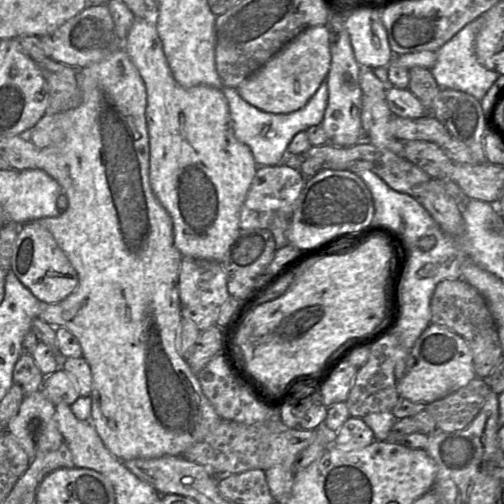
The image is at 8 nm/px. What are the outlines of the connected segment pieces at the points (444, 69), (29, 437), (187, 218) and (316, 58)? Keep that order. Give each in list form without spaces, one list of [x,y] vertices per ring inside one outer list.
[[[479,16],[465,25],[436,52],[436,62],[430,71],[439,85],[440,90],[448,88],[462,91],[474,96],[480,101],[497,80],[499,74],[481,65],[475,54],[475,39],[482,25],[483,16]]]
[[[39,389],[24,396],[17,414],[6,424],[31,460],[37,452],[57,449],[64,442],[54,413],[55,405]]]
[[[152,16],[143,19],[135,19],[126,39],[123,42],[123,48],[126,50],[133,64],[136,66],[146,89],[147,106],[146,106],[146,124],[149,136],[149,180],[152,191],[161,205],[166,209],[173,221],[174,245],[180,251],[183,258],[193,258],[199,260],[221,262],[233,243],[240,234],[240,212],[246,199],[253,178],[258,170],[257,163],[254,160],[250,148],[238,141],[234,135],[232,120],[229,113],[227,99],[222,91],[205,85],[198,85],[191,88],[185,88],[179,85],[174,79],[168,66],[161,39],[158,35],[156,25]]]
[[[310,27],[286,43],[273,57],[237,88],[243,100],[258,109],[287,114],[304,107],[327,77],[331,65],[330,27]]]

